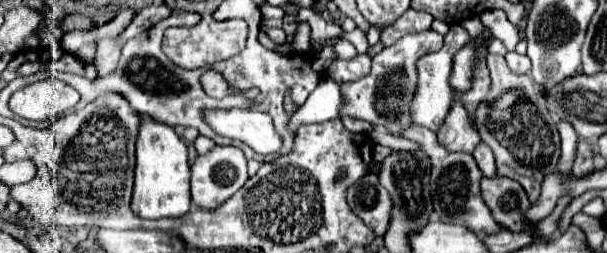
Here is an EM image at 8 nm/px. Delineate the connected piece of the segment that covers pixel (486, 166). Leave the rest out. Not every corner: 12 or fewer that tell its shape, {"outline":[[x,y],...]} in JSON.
{"outline":[[484,142],[474,150],[474,160],[482,176],[496,174],[492,148]]}

